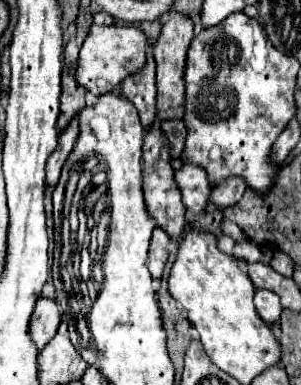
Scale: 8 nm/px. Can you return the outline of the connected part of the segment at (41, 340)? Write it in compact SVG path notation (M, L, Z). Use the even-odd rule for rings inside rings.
M40 297L34 309L34 315L30 319L30 335L38 349L42 349L50 341L50 335L54 335L54 331L58 329L58 323L60 323L60 309L56 301Z

